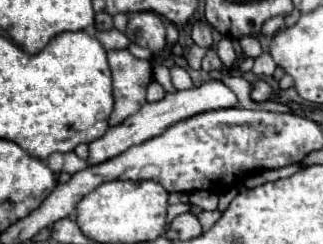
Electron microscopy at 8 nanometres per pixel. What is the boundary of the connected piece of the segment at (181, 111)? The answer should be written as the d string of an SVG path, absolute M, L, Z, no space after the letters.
M205 81L197 87L191 87L187 91L175 91L175 93L167 93L161 101L155 103L145 103L135 115L127 117L123 123L109 127L107 133L95 141L89 143L89 163L103 163L109 161L117 155L121 155L123 151L127 151L133 145L139 145L147 139L159 137L167 127L175 125L177 121L183 121L187 117L193 117L197 113L205 113L205 111L215 111L215 109L225 109L225 107L237 107L237 95L221 81Z

